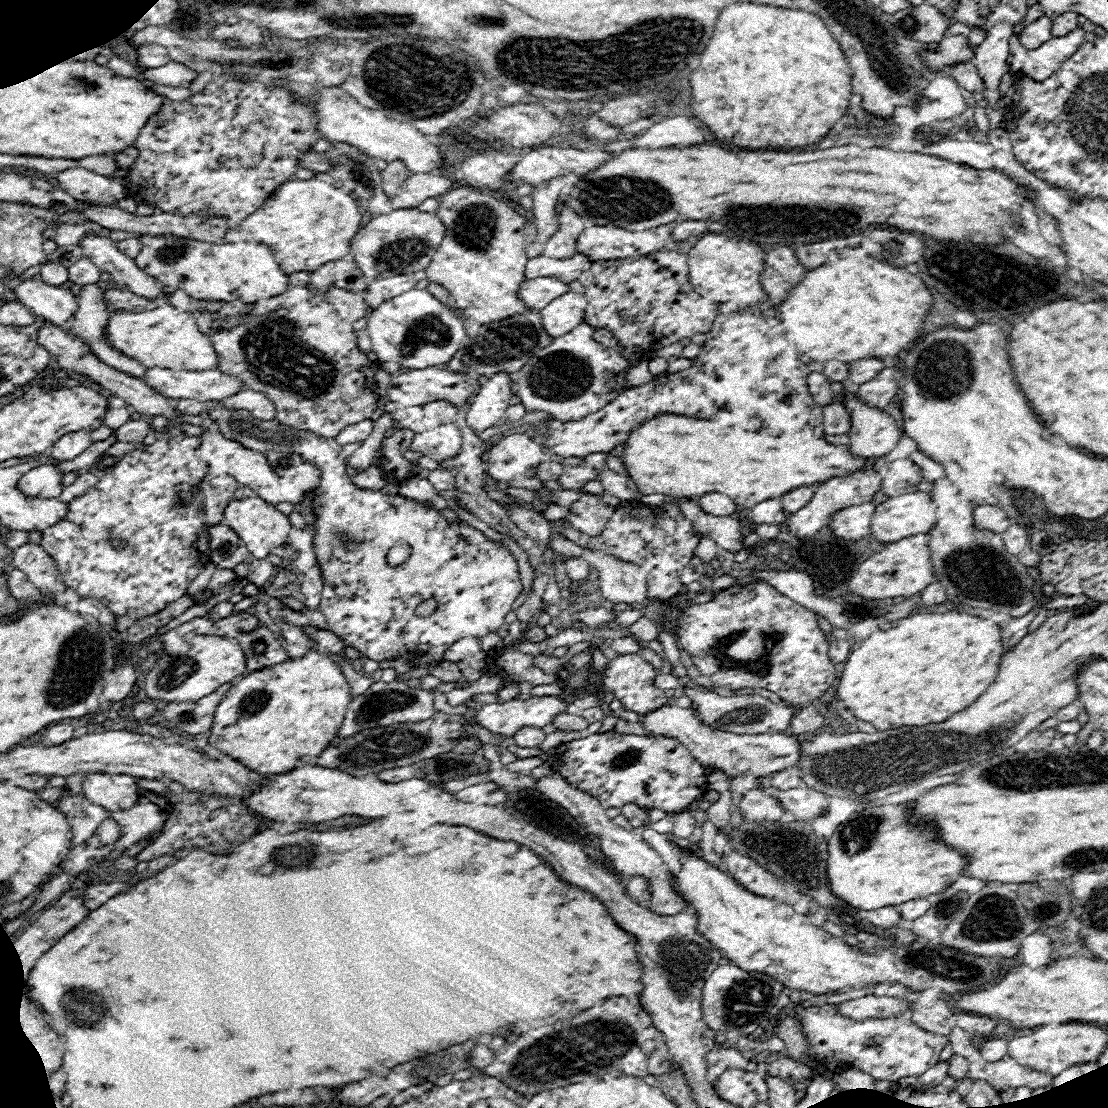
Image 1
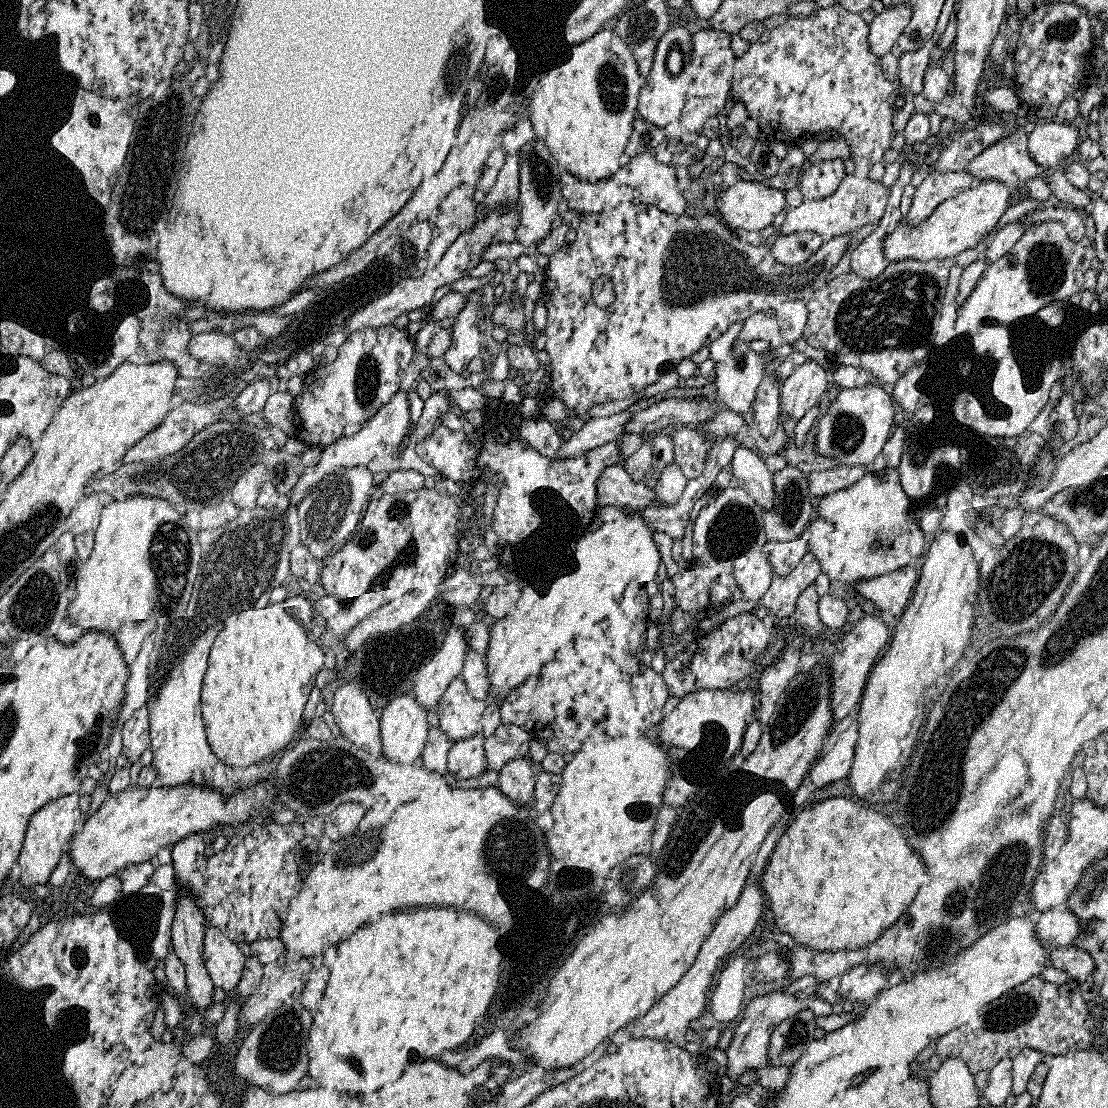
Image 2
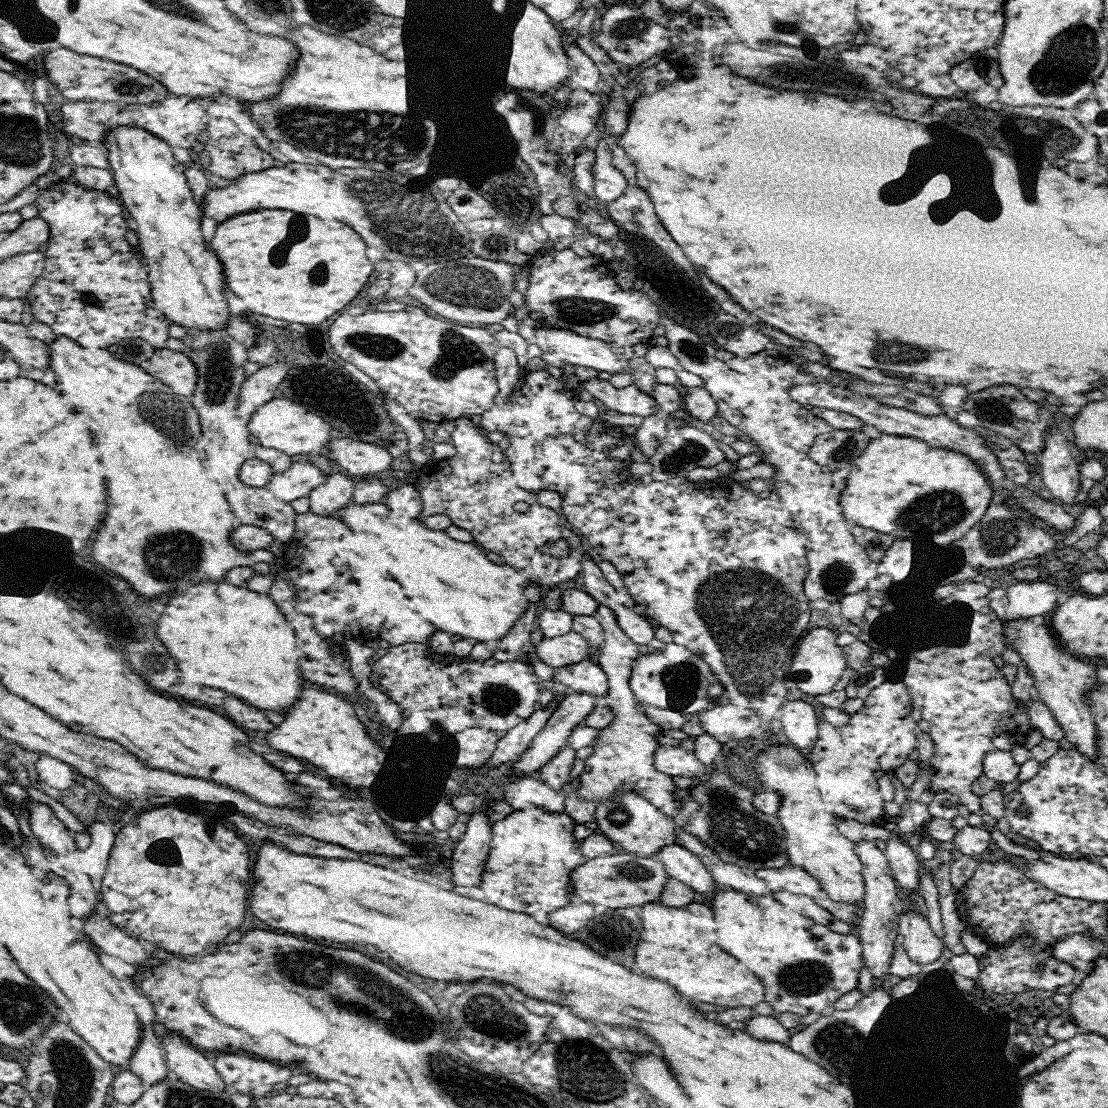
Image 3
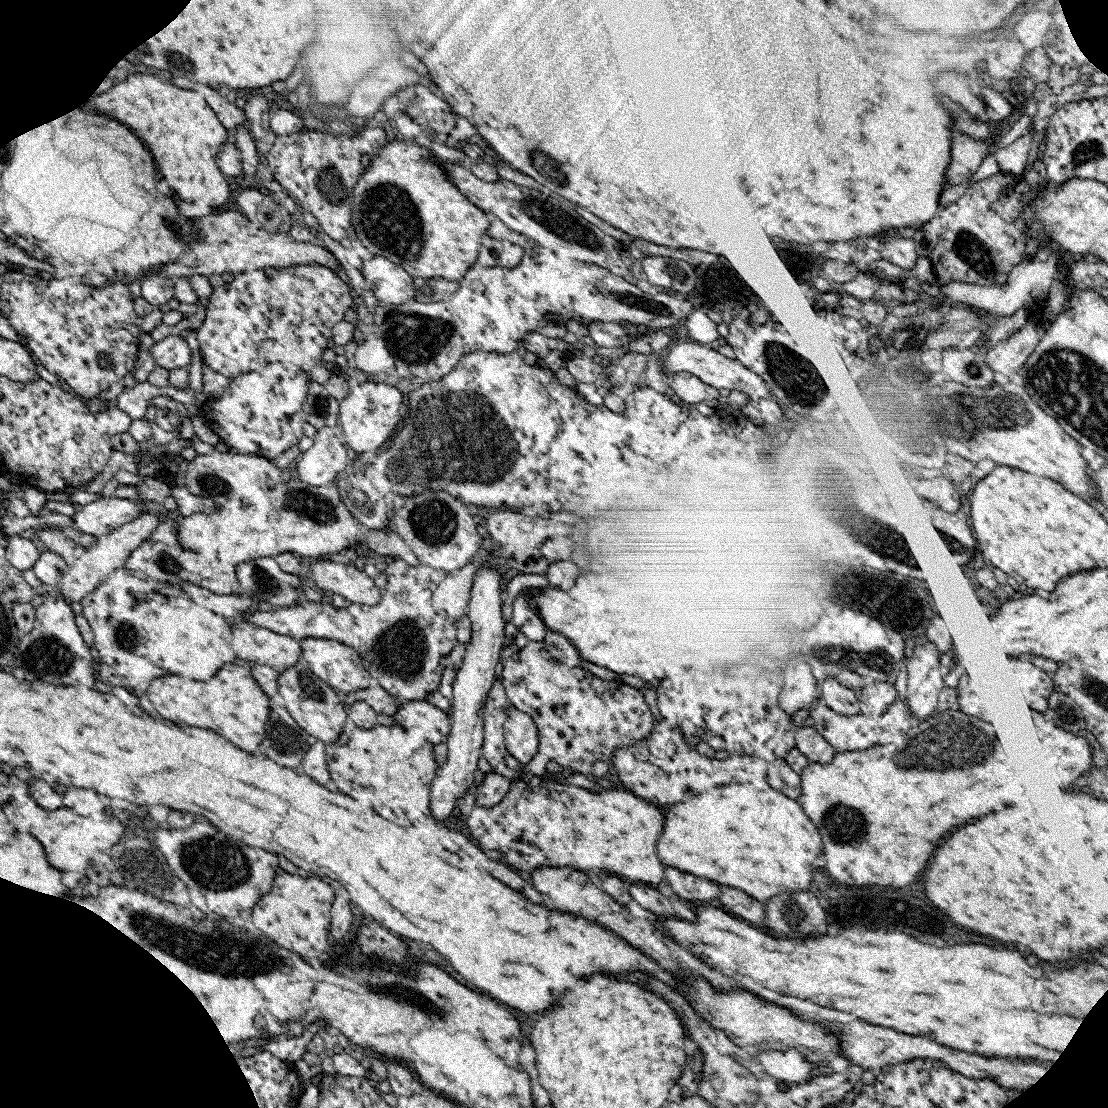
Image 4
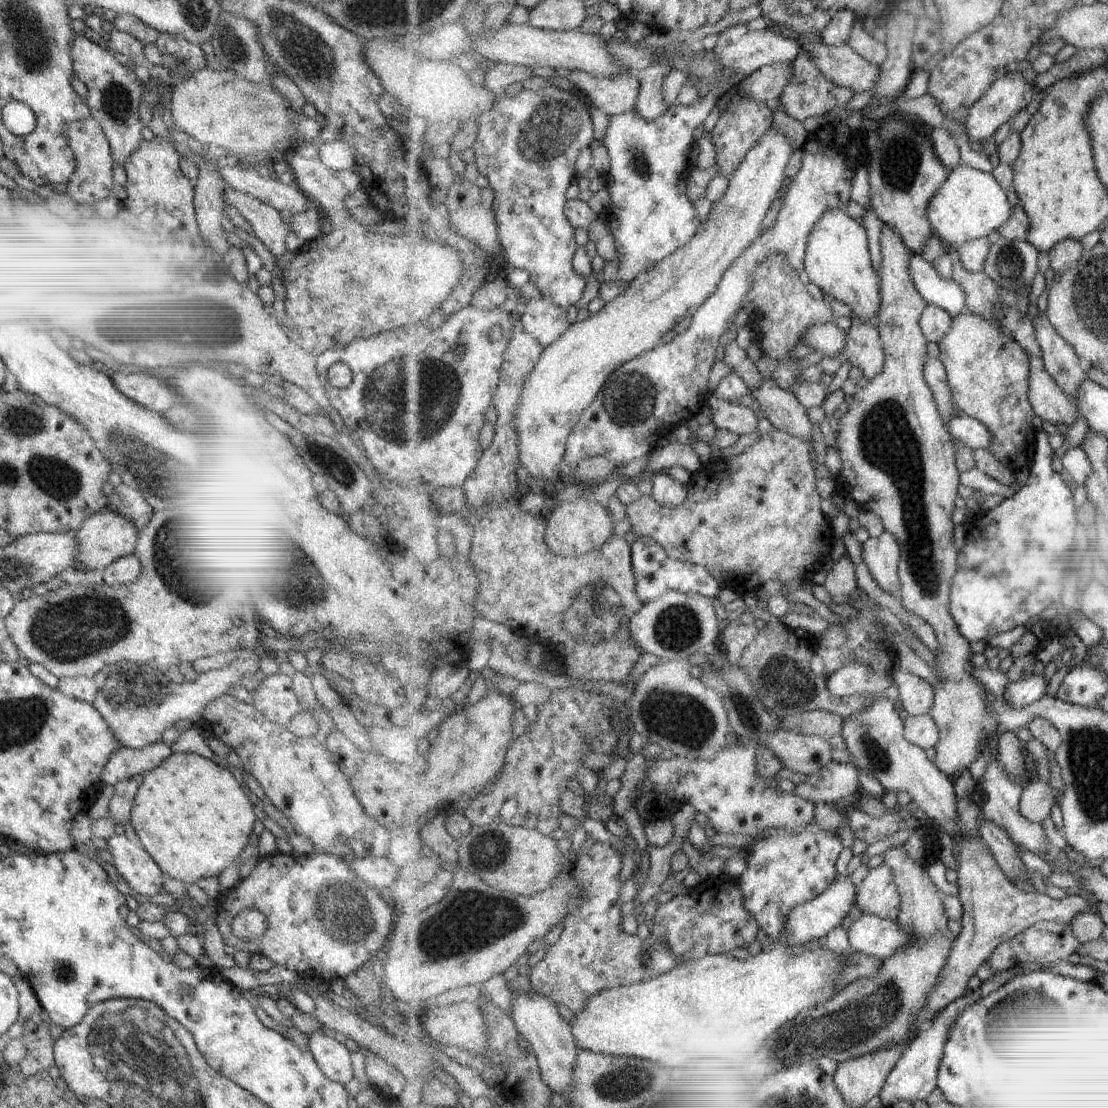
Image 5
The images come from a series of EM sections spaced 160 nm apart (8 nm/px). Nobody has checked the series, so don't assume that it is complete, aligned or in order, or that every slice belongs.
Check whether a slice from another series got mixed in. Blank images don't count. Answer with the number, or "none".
5

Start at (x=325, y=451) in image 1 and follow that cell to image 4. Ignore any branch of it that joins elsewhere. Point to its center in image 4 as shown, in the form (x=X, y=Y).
(x=496, y=431)

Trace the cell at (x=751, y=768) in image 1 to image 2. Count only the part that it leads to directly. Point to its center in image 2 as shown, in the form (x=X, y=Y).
(x=380, y=437)

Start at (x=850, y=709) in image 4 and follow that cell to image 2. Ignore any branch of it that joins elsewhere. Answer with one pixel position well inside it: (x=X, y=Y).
(x=459, y=717)

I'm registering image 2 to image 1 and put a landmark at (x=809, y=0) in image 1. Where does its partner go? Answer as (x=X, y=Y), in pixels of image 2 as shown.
(x=876, y=947)

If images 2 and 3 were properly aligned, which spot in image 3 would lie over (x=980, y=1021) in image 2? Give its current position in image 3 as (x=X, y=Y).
(x=54, y=1026)

